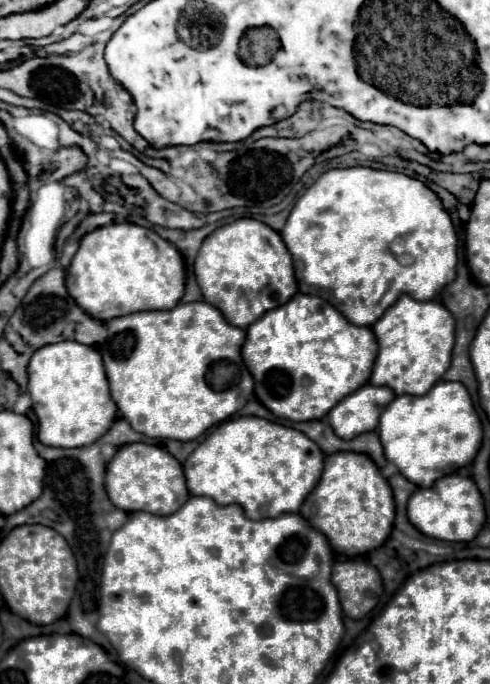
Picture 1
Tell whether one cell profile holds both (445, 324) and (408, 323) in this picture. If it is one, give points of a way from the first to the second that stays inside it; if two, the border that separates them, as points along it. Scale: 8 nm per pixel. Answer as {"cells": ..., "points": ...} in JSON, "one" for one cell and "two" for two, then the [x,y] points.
{"cells":"one","points":[[426,323]]}

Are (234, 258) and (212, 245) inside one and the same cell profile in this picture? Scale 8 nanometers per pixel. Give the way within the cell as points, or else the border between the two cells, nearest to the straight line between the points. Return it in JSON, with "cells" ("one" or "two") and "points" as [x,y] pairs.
{"cells":"one","points":[[223,251]]}

